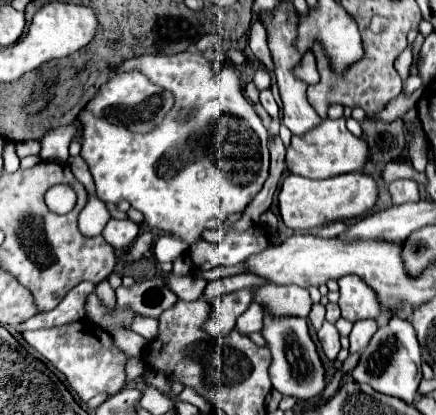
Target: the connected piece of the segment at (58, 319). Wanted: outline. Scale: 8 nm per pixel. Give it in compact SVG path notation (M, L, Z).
M83 281L70 290L59 305L49 312L39 313L26 322L18 324L16 331L36 330L44 327L55 327L82 320L85 317L85 299L94 290L95 285Z

